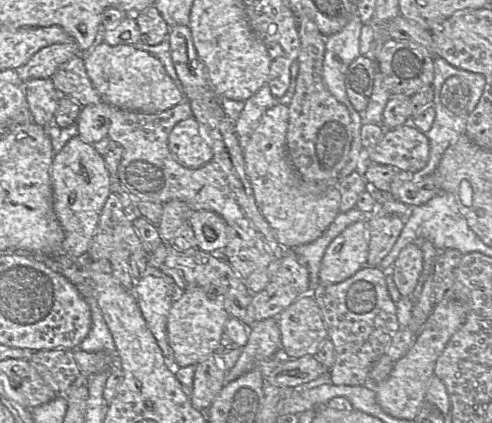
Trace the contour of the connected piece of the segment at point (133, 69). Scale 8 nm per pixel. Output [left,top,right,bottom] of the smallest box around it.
[80,41,186,113]

